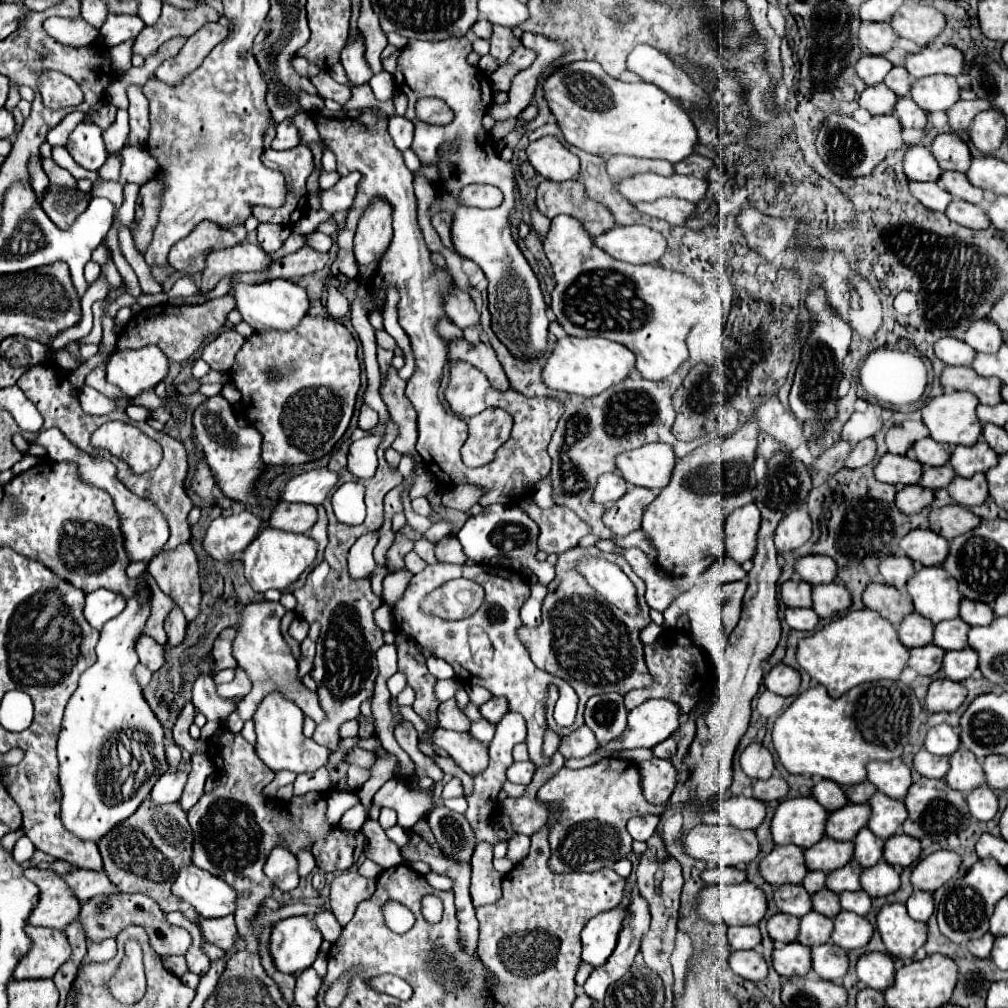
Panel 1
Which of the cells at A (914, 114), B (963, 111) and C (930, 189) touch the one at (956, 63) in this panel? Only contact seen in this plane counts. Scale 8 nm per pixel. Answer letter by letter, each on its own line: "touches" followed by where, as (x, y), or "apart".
A: apart
B: apart
C: apart

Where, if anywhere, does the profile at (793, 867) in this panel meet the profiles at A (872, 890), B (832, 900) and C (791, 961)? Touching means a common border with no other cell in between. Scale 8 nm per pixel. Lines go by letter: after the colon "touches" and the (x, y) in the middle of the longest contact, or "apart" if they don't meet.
A: apart
B: apart
C: apart

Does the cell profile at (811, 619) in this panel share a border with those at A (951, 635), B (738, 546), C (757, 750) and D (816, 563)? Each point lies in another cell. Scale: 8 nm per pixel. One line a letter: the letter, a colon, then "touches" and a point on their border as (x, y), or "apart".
A: apart
B: apart
C: apart
D: apart

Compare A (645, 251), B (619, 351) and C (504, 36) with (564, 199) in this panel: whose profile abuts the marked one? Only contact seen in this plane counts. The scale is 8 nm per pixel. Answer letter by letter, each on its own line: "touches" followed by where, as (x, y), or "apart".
A: touches (604, 231)
B: apart
C: apart

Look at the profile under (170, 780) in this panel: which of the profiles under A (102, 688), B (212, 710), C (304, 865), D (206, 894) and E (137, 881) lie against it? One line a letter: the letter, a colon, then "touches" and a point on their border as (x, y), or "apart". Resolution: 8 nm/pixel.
A: touches (154, 783)
B: apart
C: apart
D: apart
E: touches (161, 805)

